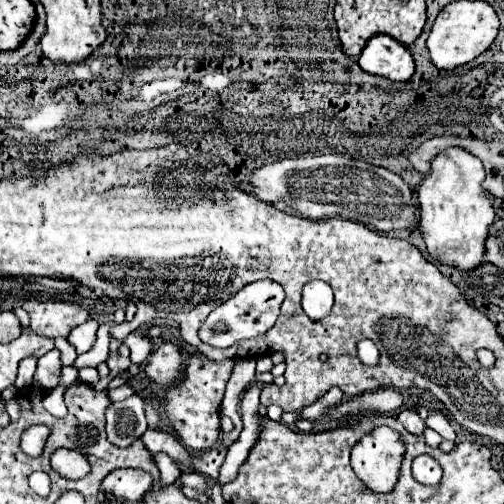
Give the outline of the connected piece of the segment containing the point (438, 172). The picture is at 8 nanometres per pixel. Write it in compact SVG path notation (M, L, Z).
M446 149L432 161L432 171L418 187L420 203L420 229L426 243L426 251L442 265L452 265L464 273L484 263L484 241L488 229L494 223L492 203L482 189L484 165L478 157L464 149Z

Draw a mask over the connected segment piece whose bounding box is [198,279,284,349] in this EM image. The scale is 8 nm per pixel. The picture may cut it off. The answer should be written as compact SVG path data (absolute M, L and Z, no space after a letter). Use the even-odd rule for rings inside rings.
M256 281L256 283L250 283L246 285L244 289L240 289L232 299L228 299L226 303L222 303L220 307L216 307L208 317L206 321L202 323L202 327L198 329L198 337L202 343L208 343L212 347L220 347L220 349L226 349L234 343L238 343L240 339L252 339L252 337L258 337L262 333L266 333L278 319L280 315L280 305L284 301L284 289L276 283L276 281ZM216 321L226 321L230 325L230 331L228 333L220 333L220 335L214 335L212 333L212 325Z

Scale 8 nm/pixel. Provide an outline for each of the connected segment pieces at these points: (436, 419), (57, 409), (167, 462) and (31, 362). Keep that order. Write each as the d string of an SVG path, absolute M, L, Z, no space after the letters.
M430 411L426 417L426 427L434 429L436 433L440 433L444 439L456 439L456 431L454 427L448 423L448 419L440 413L440 411Z
M58 385L56 389L48 391L46 397L44 397L44 407L54 417L66 417L66 405L64 405L64 399L62 399L64 391L66 391L66 387L64 385Z
M156 453L154 459L160 469L160 487L168 487L168 485L176 483L176 479L180 477L180 469L176 467L174 459L168 457L166 453Z
M28 357L20 363L20 369L18 369L18 379L16 379L16 389L24 389L28 385L32 385L32 377L34 377L34 371L36 371L36 357Z

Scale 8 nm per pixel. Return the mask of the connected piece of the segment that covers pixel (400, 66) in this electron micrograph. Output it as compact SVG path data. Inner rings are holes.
M388 35L372 37L358 57L358 65L370 75L390 81L406 83L414 75L414 59L410 51Z

